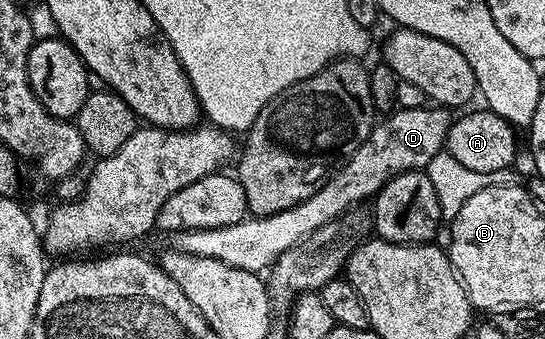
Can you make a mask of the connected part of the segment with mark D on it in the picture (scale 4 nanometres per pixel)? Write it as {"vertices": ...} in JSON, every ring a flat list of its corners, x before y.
{"vertices":[[445,107,429,108,433,109,401,109,398,113,395,113,396,111,390,112,388,114,390,117,386,121,378,120,374,124,371,135,367,135,364,143,349,156,348,161,344,162,336,173,330,176,323,187,319,187,319,191,315,191,315,195,311,195,311,199,307,199,287,211,279,211,275,215,267,215,266,217,250,216,231,227,189,229,186,233,178,233,172,238,172,248,181,249,184,253,190,253,191,255,203,255,209,259,219,259,231,267,239,267,243,271,251,271,256,274,268,270,279,259,279,255,283,255,283,251,301,244,319,227,331,223,341,214,350,212,354,207,360,206,357,204,364,197,366,199,372,198,391,178,398,177,401,173,424,170,431,163,431,159,434,159,438,152,445,149,445,136,449,134,451,124,450,110]]}

